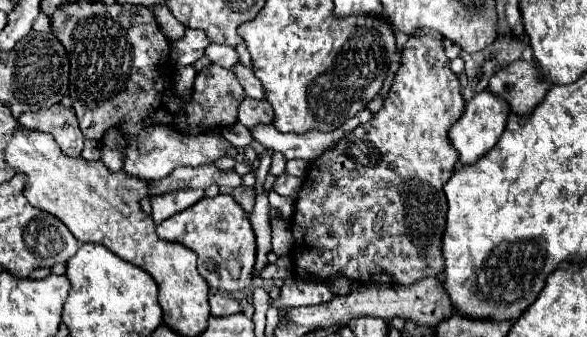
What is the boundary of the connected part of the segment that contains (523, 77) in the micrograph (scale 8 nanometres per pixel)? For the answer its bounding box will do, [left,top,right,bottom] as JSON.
[489,59,549,115]

